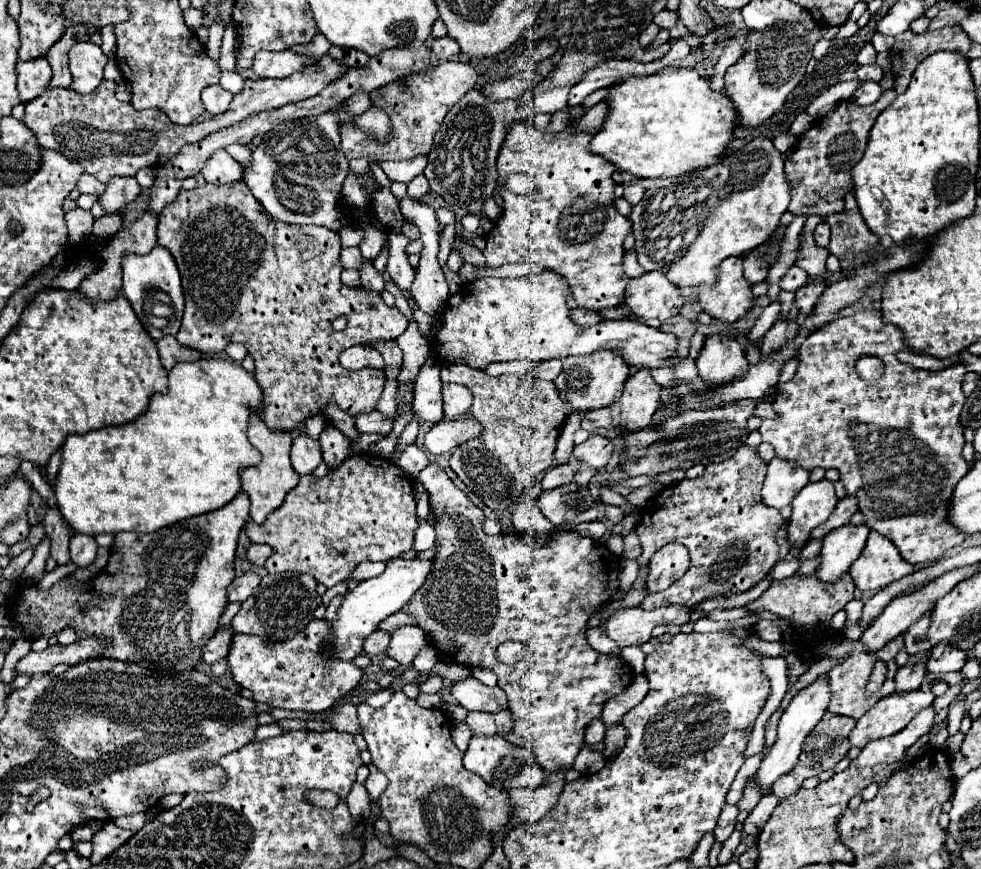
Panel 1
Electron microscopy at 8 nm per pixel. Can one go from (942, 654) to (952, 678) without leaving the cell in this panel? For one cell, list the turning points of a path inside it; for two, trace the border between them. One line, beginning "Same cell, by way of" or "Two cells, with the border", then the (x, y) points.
Two cells, with the border (928, 672), (944, 673), (962, 671)

